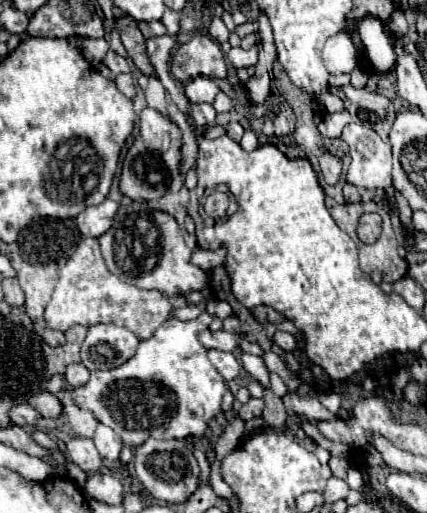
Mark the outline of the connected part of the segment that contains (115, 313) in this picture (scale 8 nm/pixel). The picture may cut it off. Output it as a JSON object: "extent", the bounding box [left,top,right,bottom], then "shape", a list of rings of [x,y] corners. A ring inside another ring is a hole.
{"extent":[45,238,173,340],"shape":[[[83,238],[75,248],[73,256],[59,272],[59,282],[53,292],[51,302],[45,310],[47,326],[53,330],[65,332],[73,324],[93,326],[99,322],[111,322],[123,326],[137,334],[139,340],[151,338],[153,332],[165,322],[173,318],[173,304],[159,290],[141,290],[133,284],[119,280],[105,266],[105,260],[99,250],[97,238]]]}

